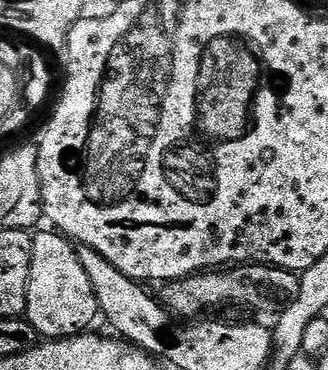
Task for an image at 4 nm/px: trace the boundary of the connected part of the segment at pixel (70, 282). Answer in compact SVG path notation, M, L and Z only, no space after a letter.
M58 231L36 232L31 239L31 270L27 284L25 320L43 339L78 337L90 330L100 316L93 283L81 267L78 248Z

